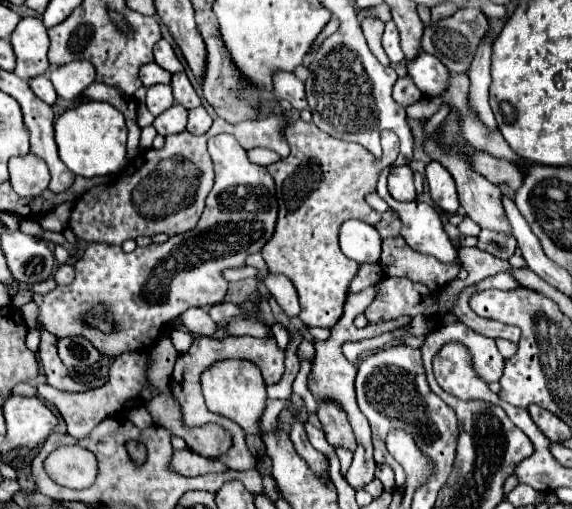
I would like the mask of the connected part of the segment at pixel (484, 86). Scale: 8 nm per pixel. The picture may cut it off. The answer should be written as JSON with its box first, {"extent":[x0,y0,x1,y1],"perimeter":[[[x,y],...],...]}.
{"extent":[467,42,497,130],"perimeter":[[[481,42],[467,74],[471,78],[471,106],[475,106],[475,114],[479,114],[479,118],[483,118],[483,122],[487,122],[491,130],[495,130],[497,122],[489,108],[489,84],[491,84],[489,62],[491,62],[491,42]]]}

